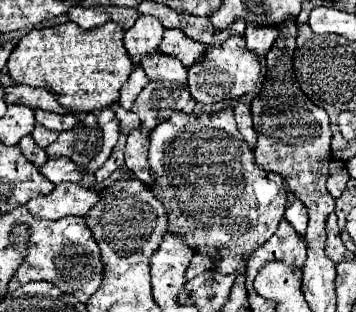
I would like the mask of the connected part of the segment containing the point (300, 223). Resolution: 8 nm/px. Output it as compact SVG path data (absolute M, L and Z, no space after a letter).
M294 199L292 205L286 209L284 213L284 219L296 229L296 233L304 235L306 233L306 223L308 223L308 211L304 209L304 203Z

